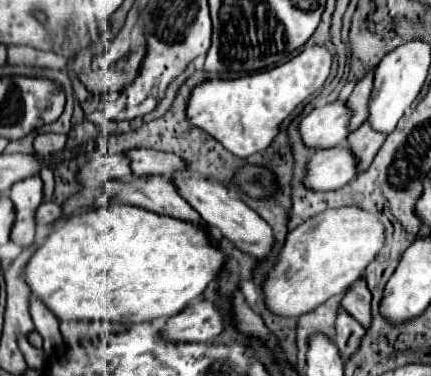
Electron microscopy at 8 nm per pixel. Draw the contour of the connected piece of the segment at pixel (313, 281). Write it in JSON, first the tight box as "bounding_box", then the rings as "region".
{"bounding_box":[264,206,384,316],"region":[[[356,206],[320,212],[288,234],[278,264],[264,284],[268,308],[282,316],[302,316],[314,310],[330,296],[342,294],[358,282],[382,246],[384,226],[374,212]]]}

